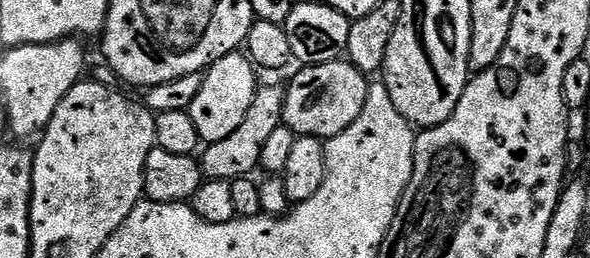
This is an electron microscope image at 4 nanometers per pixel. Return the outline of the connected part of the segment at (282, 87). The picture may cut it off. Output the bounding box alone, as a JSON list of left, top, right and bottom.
[200,81,286,182]

